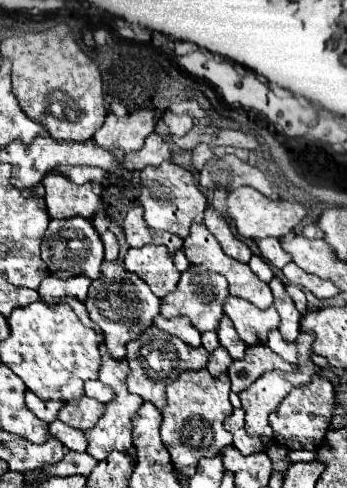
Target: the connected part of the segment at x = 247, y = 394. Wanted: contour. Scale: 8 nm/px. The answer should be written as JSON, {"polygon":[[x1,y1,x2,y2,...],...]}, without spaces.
{"polygon":[[300,332,300,336,296,338,298,342,298,350,302,352,300,354,300,362,296,364,296,370,294,372,282,372,282,370,270,370,266,374,262,374,248,390,240,392,240,400,242,400,242,410,246,412,246,428,248,428,248,434,260,434,264,444,266,446,272,446,274,438,272,438,272,428,268,424,268,414,284,400,284,396,290,392,290,388,296,388,296,386,304,386,308,384,308,380,314,376,316,372,316,364,310,360,310,356,314,354,312,352,312,342,314,342,314,336,310,332]]}

